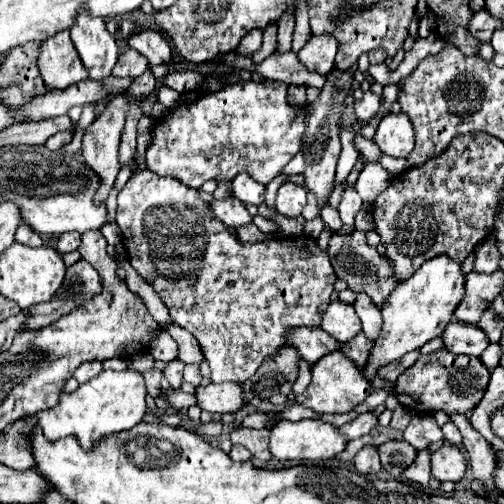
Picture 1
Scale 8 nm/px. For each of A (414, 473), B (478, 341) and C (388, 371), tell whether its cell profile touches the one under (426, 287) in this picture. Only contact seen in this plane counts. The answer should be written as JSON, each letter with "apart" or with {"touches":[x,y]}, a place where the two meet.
{"A":"apart","B":{"touches":[446,327]},"C":{"touches":[397,360]}}

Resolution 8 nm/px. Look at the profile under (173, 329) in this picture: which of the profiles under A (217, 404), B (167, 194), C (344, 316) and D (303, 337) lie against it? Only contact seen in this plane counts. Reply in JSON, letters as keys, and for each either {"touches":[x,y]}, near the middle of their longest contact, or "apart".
{"A":"apart","B":{"touches":[191,335]},"C":"apart","D":"apart"}

